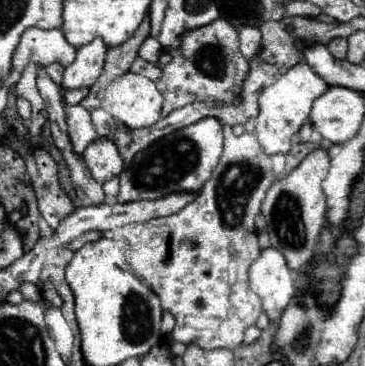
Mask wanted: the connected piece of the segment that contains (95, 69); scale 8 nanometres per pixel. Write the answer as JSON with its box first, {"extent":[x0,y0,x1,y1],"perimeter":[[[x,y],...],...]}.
{"extent":[63,38,107,88],"perimeter":[[[95,38],[91,44],[85,44],[77,50],[77,58],[65,68],[63,74],[63,88],[83,88],[91,86],[99,74],[103,72],[103,60],[107,54],[107,44],[103,40]]]}

